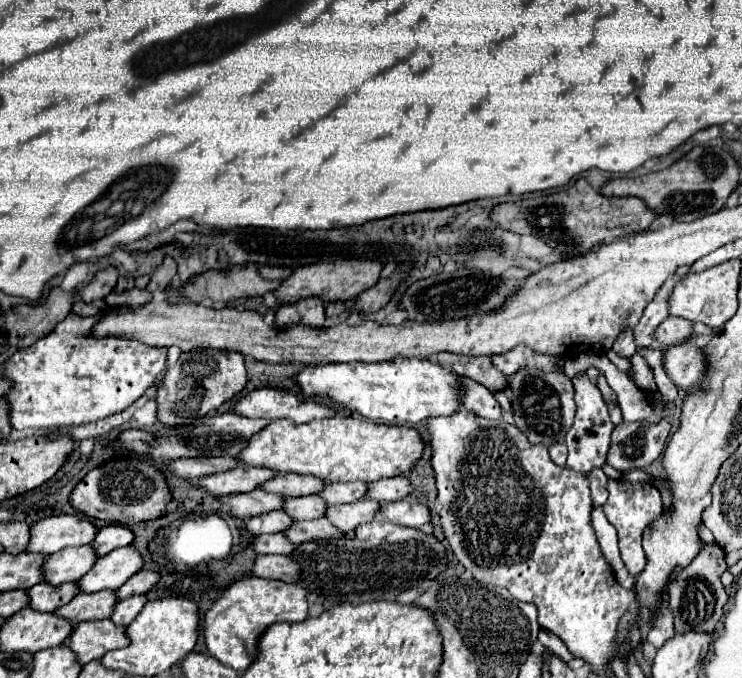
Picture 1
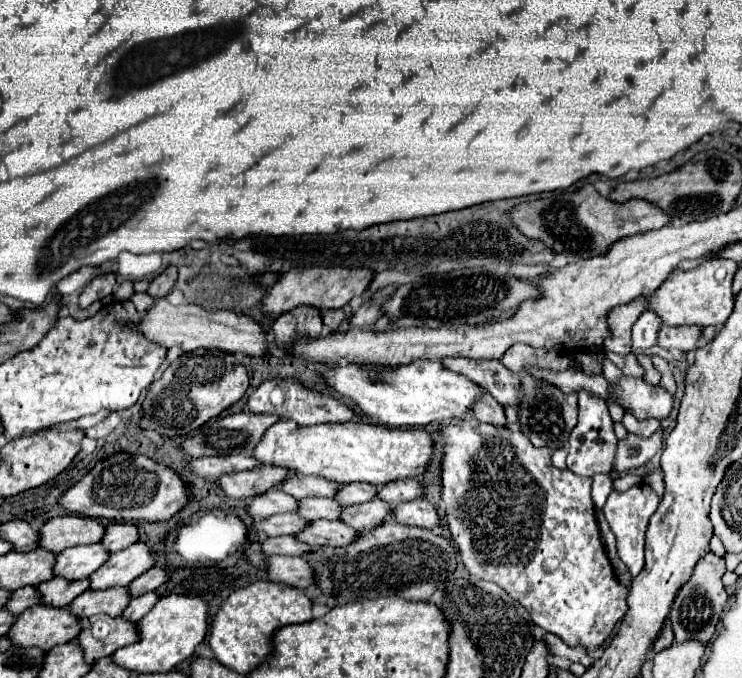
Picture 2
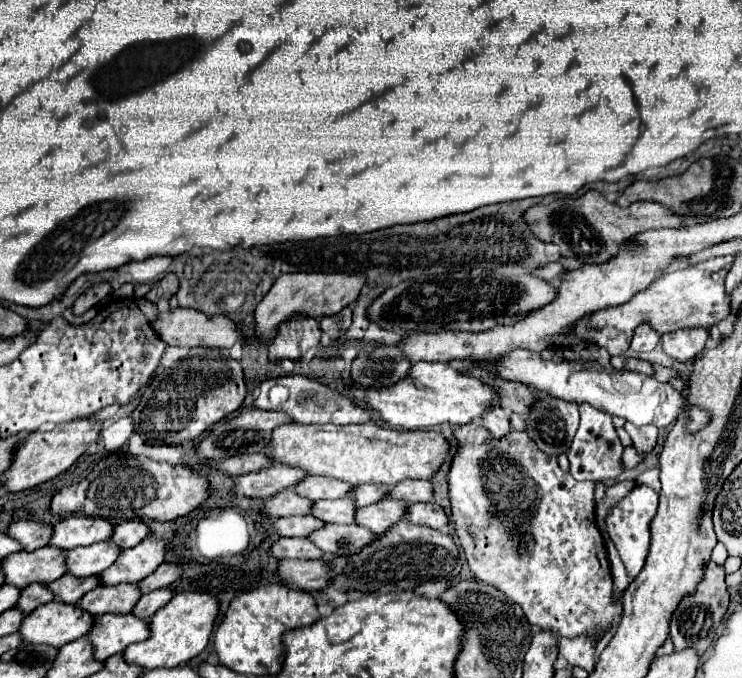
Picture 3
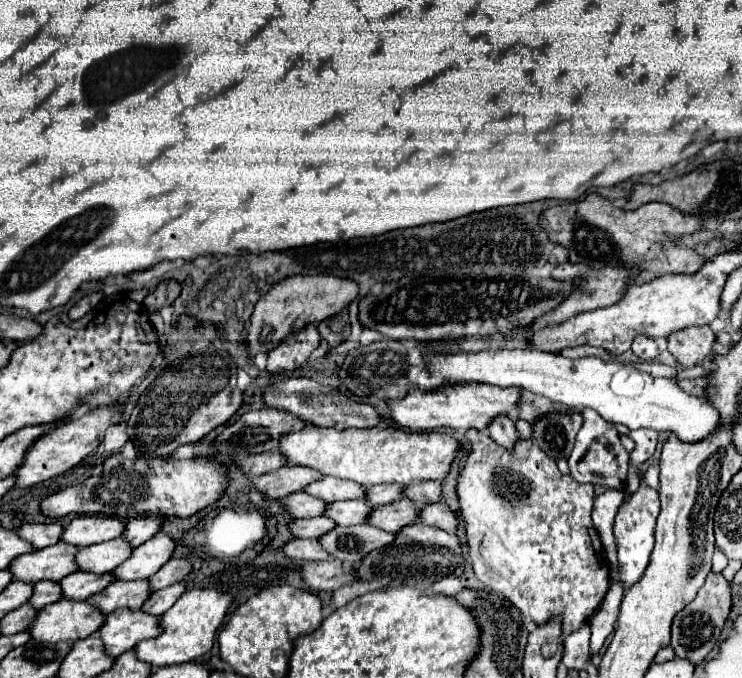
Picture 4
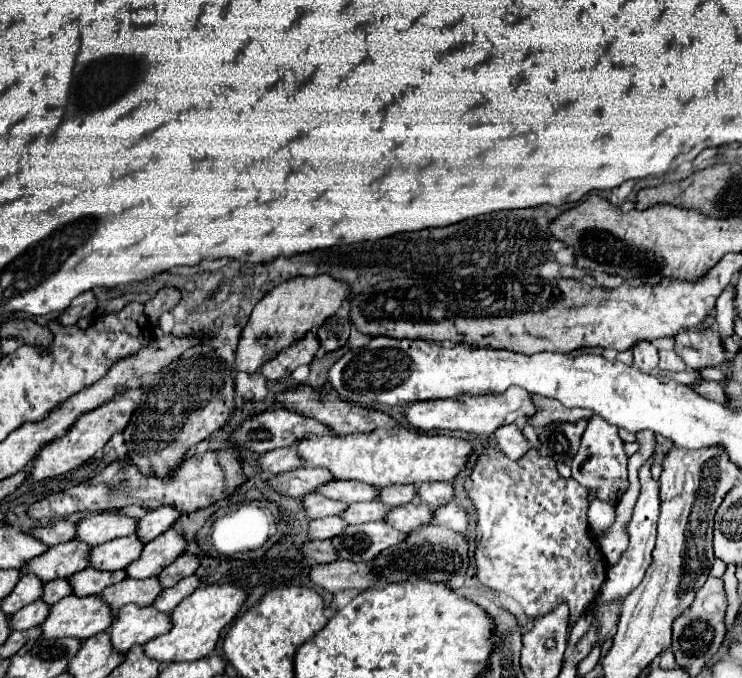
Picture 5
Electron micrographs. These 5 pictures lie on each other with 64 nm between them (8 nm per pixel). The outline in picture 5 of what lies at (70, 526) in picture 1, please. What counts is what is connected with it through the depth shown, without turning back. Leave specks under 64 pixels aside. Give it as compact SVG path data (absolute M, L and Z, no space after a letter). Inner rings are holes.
M118 512L92 514L92 518L76 522L76 540L86 542L88 546L96 546L120 536L130 536L134 534L136 522L136 518L128 518Z

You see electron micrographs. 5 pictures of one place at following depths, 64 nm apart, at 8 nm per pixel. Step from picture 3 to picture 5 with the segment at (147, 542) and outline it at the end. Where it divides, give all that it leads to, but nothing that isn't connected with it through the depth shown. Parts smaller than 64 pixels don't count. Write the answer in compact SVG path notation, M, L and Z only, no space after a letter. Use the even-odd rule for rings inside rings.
M170 528L142 548L140 558L134 560L126 568L126 576L128 578L152 578L160 574L164 566L174 562L184 552L184 548L186 548L186 542L182 534Z

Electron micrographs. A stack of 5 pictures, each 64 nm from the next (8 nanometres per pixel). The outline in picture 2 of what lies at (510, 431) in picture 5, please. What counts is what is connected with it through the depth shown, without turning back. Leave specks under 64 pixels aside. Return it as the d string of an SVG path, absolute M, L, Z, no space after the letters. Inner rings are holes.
M482 390L482 394L476 398L476 402L472 404L470 414L478 422L488 422L488 424L494 424L494 426L504 426L506 424L506 416L504 416L502 406L486 390Z

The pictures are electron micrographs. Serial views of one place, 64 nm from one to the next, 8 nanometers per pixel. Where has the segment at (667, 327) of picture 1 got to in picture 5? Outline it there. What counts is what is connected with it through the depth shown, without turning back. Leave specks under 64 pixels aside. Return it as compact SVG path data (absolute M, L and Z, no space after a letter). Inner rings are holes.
M710 328L684 330L674 338L674 350L692 370L706 366L722 366L726 362L722 336Z

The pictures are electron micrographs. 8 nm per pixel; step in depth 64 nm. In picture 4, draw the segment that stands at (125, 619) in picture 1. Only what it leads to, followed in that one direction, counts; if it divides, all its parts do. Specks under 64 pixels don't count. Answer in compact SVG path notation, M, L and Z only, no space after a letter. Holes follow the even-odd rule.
M172 584L168 588L156 590L148 596L148 600L144 602L144 606L140 610L146 614L152 614L152 616L160 616L160 614L164 614L164 610L168 610L176 602L176 598L182 592L184 592L184 584Z

